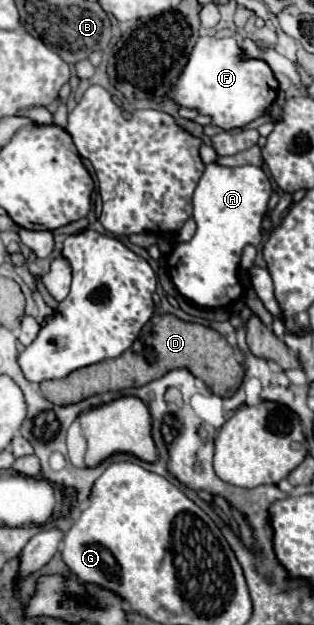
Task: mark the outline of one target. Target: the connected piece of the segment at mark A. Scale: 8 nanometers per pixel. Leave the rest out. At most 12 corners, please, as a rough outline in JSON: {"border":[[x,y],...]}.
{"border":[[205,167],[197,231],[167,259],[205,309],[231,307],[243,247],[261,243],[271,191],[261,167]]}

